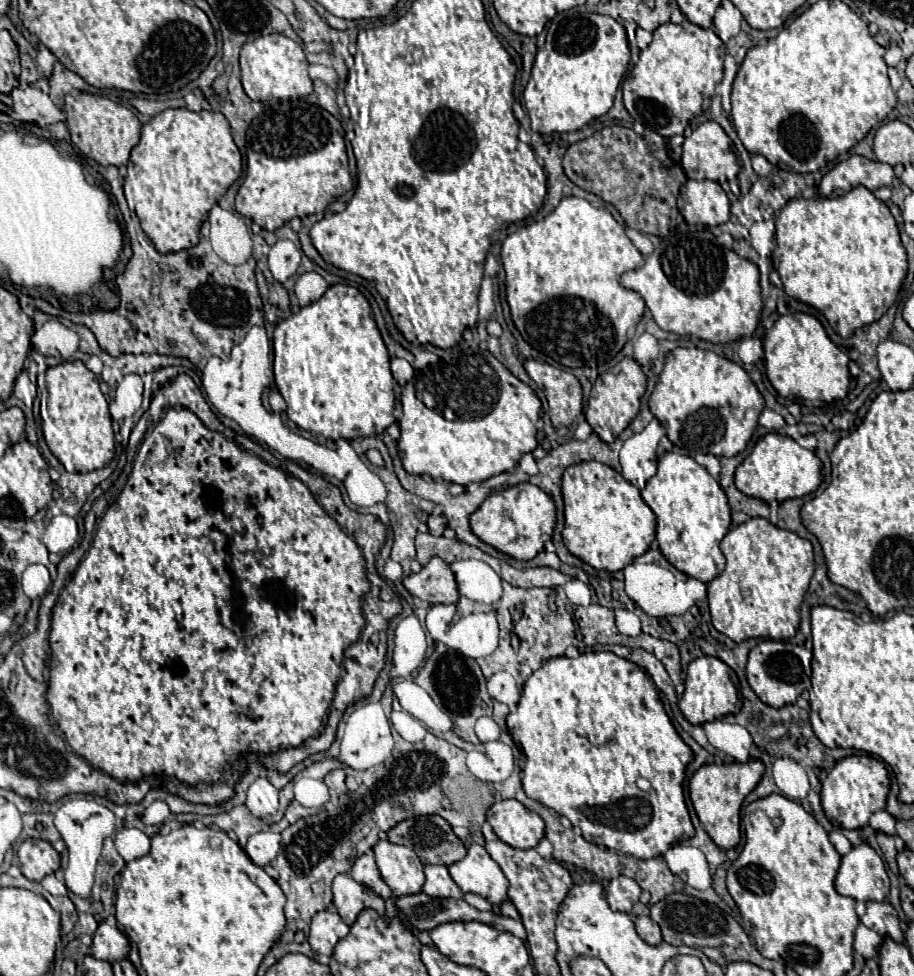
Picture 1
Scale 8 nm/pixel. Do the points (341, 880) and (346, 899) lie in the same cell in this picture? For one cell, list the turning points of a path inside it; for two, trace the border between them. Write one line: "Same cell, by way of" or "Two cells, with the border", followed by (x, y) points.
Same cell, by way of (349, 898)

